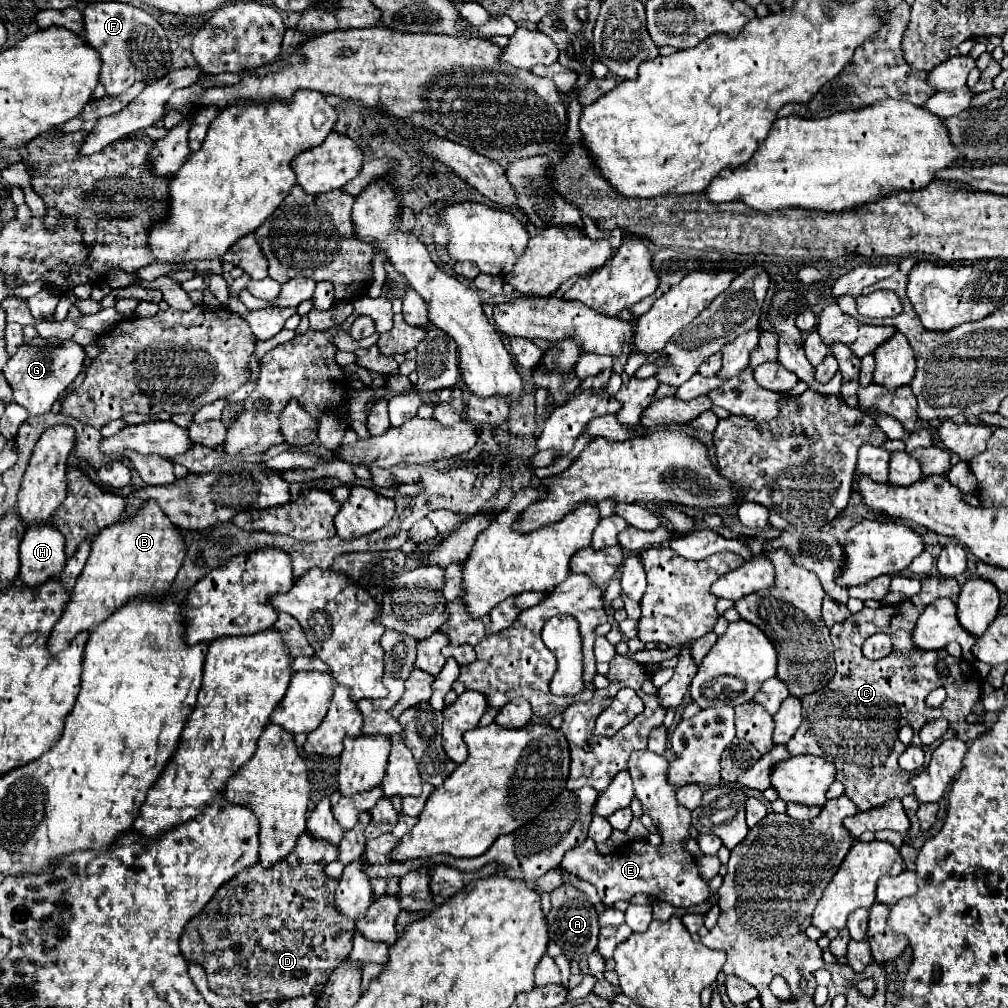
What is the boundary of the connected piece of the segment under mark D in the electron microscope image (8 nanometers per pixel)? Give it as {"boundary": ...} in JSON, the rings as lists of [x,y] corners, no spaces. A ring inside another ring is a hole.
{"boundary":[[[304,831],[300,835],[300,841],[296,843],[296,849],[288,857],[284,857],[284,861],[278,861],[276,865],[272,865],[272,869],[264,869],[260,863],[256,863],[256,865],[240,871],[240,875],[236,875],[236,879],[224,883],[214,893],[214,897],[210,899],[210,903],[194,919],[190,919],[190,923],[184,927],[184,933],[180,937],[180,949],[182,949],[184,957],[188,961],[194,961],[194,963],[198,963],[198,965],[204,967],[204,971],[208,975],[208,985],[210,985],[210,989],[214,993],[224,995],[224,997],[240,995],[248,1005],[254,1005],[254,1003],[260,1003],[264,999],[278,1001],[278,999],[292,999],[292,997],[298,997],[298,995],[308,995],[314,985],[320,985],[320,983],[328,981],[330,973],[338,967],[338,963],[344,957],[348,957],[348,953],[352,949],[352,937],[356,933],[354,921],[348,919],[348,917],[344,917],[336,909],[336,885],[338,885],[338,881],[332,881],[332,877],[328,877],[324,873],[324,865],[328,865],[330,861],[334,861],[336,853],[338,853],[338,845],[332,845],[330,841],[316,841],[316,839],[312,839],[312,835],[308,831]]]}

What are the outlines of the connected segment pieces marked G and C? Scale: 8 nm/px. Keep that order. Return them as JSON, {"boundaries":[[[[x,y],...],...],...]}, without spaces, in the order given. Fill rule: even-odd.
{"boundaries":[[[[36,335],[34,339],[20,345],[20,351],[16,351],[10,357],[2,373],[6,375],[6,381],[14,391],[14,401],[24,409],[28,409],[30,415],[42,415],[52,409],[58,395],[66,391],[66,387],[76,379],[84,359],[86,359],[86,349],[78,345],[74,339],[58,341]]],[[[930,575],[922,579],[922,591],[912,599],[906,599],[898,605],[882,605],[880,609],[864,607],[860,613],[830,629],[830,637],[836,649],[836,675],[824,689],[802,697],[802,725],[786,743],[786,747],[792,755],[810,753],[834,763],[838,769],[836,779],[844,785],[846,795],[856,803],[858,811],[868,811],[872,807],[884,805],[888,799],[902,799],[904,795],[912,793],[910,779],[924,767],[910,773],[900,769],[898,757],[906,749],[906,745],[898,741],[900,727],[910,725],[914,729],[914,745],[924,749],[926,763],[936,745],[924,747],[920,743],[918,731],[924,723],[946,717],[950,727],[942,739],[958,737],[966,743],[972,743],[976,737],[986,733],[986,725],[966,721],[968,713],[972,713],[972,707],[982,697],[982,677],[978,675],[978,671],[964,659],[956,659],[940,651],[924,653],[924,649],[912,649],[912,625],[916,625],[916,617],[924,613],[926,605],[930,605],[938,597],[956,601],[958,595],[960,585],[954,577]],[[878,631],[890,635],[892,643],[898,643],[898,651],[884,657],[882,661],[868,661],[862,655],[862,643]],[[938,659],[944,659],[948,667],[946,675],[940,675],[936,671]],[[936,687],[944,687],[948,691],[948,697],[940,709],[930,709],[926,707],[924,699]]]]}

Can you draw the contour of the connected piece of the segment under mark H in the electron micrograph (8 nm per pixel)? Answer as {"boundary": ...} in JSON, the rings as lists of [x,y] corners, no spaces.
{"boundary":[[[36,525],[36,529],[26,529],[26,535],[20,543],[20,577],[24,585],[36,587],[50,577],[56,577],[66,563],[64,553],[64,535],[54,525]]]}

